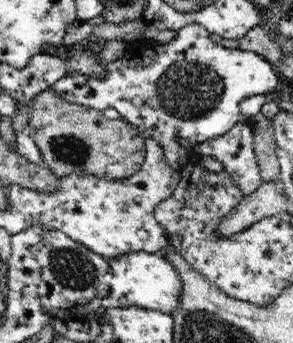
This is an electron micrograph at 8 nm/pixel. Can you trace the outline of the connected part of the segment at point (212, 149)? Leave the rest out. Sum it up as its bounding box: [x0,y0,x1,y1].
[191,119,262,196]

